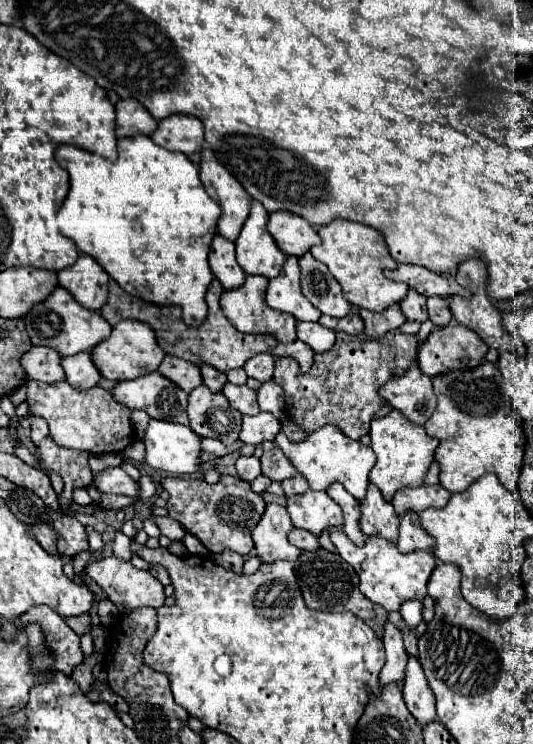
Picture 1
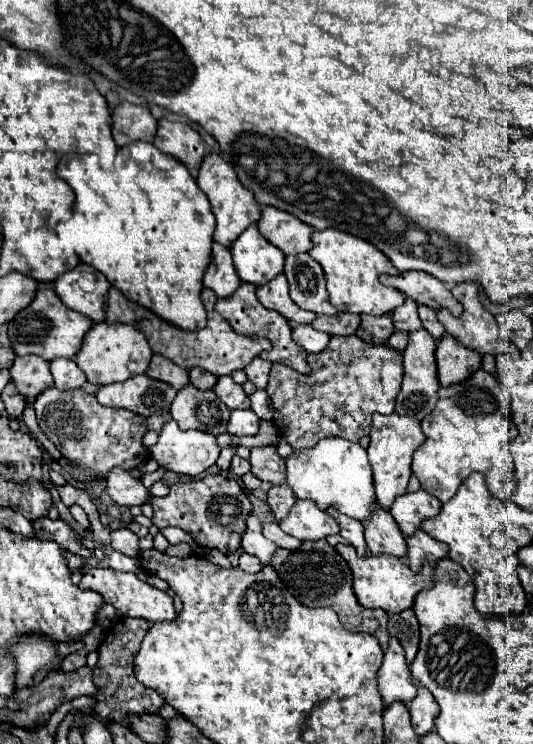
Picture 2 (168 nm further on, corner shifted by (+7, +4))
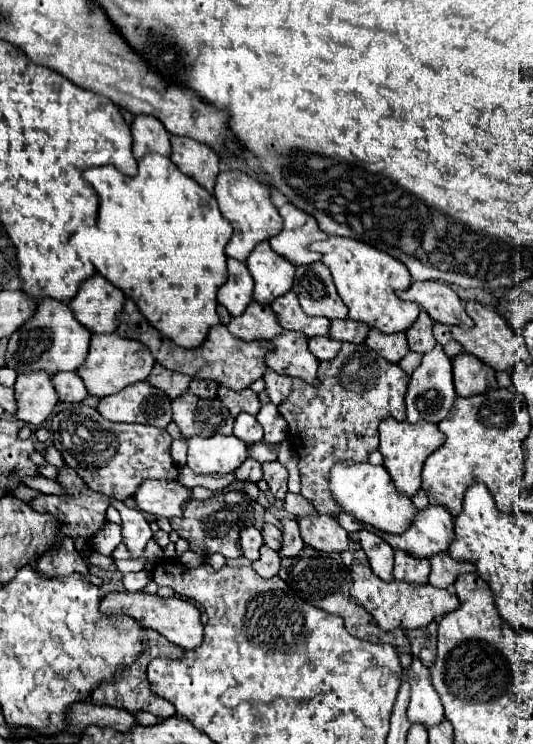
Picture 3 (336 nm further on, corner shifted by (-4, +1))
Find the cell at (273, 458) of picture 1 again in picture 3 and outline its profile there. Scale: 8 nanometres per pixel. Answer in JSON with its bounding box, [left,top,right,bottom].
[263,461,287,499]

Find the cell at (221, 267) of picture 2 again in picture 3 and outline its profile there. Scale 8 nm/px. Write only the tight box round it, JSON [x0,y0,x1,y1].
[217,259,253,317]

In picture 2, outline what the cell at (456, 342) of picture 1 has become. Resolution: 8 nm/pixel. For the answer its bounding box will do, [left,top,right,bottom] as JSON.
[436,336,482,386]

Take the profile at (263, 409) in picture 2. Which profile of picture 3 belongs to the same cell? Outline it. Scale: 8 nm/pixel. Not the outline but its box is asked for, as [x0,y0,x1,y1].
[257,403,287,443]

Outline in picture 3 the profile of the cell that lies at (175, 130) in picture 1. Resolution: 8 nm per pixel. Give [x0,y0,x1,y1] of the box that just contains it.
[171,135,221,193]

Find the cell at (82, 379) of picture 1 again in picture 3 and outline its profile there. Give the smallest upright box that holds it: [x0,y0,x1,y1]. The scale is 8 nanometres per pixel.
[53,371,87,403]

